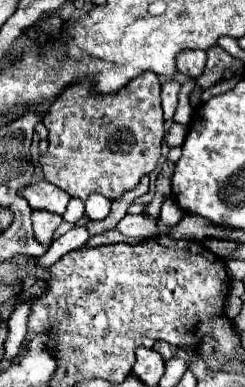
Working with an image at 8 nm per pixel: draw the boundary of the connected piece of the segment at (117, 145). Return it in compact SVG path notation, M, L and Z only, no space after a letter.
M145 71L143 75L129 81L123 89L101 95L91 87L91 79L81 79L69 85L57 97L57 101L49 107L43 123L49 129L49 149L39 157L45 179L81 201L87 201L93 193L115 201L123 193L135 189L141 177L149 175L155 169L157 159L161 157L161 141L165 135L165 119L161 111L161 83L155 73Z

